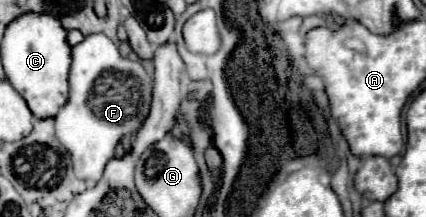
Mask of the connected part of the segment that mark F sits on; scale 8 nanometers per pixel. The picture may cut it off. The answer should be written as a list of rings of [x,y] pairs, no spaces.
[[[105,34],[85,36],[81,44],[73,46],[71,58],[69,100],[55,116],[55,132],[73,158],[77,178],[97,182],[105,164],[113,158],[121,136],[135,132],[145,120],[151,102],[153,78],[143,70],[139,60],[121,58],[117,46]]]

